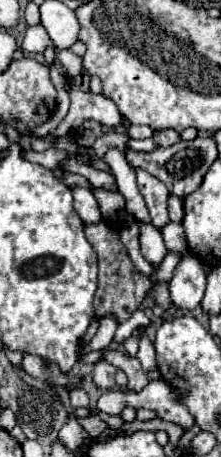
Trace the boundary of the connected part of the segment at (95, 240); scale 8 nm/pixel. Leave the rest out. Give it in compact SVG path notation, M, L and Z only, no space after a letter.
M100 219L94 225L84 225L86 239L94 247L96 255L98 255L98 267L100 267L98 291L94 295L96 317L102 319L102 317L106 317L106 313L110 313L118 323L124 323L124 321L128 321L132 317L132 313L144 301L148 289L152 287L152 281L150 281L150 277L140 275L138 269L134 267L134 263L132 263L132 259L128 255L128 249L122 245L120 231L122 231L122 223L120 221Z

